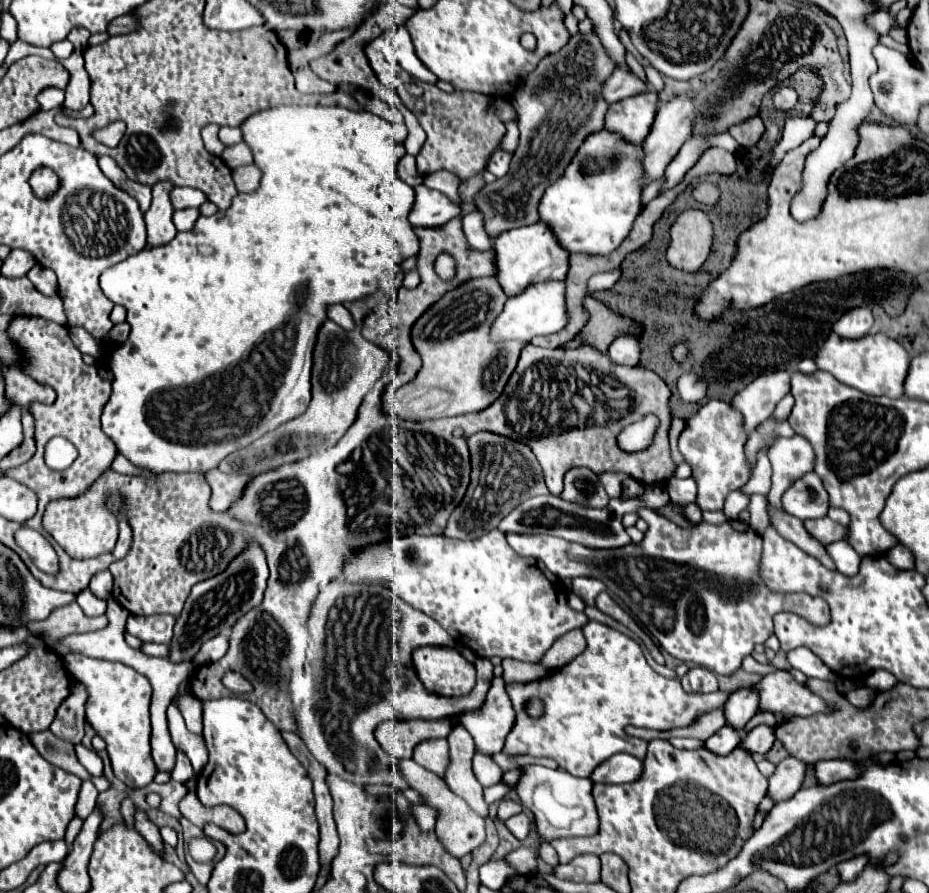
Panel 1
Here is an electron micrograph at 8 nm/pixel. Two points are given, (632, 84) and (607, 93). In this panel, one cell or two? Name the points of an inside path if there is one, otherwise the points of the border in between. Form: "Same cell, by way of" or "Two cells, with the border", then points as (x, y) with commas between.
Same cell, by way of (612, 95)

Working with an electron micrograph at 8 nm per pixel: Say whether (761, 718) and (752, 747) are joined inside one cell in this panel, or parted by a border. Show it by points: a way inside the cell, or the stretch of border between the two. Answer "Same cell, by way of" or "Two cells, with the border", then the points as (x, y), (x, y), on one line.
Two cells, with the border (742, 735), (745, 735), (748, 731), (751, 731), (752, 729), (754, 729), (754, 727), (757, 727), (758, 725), (767, 725), (774, 728)

